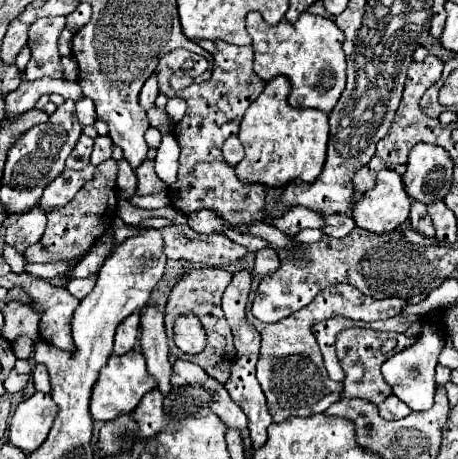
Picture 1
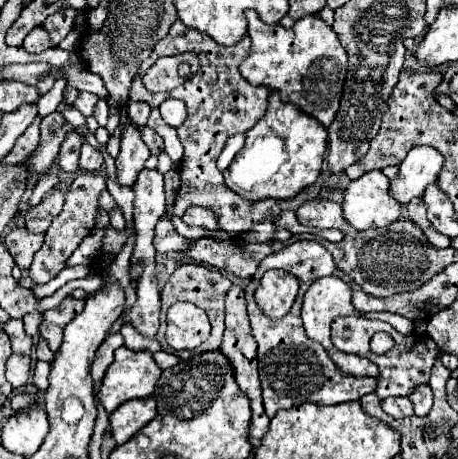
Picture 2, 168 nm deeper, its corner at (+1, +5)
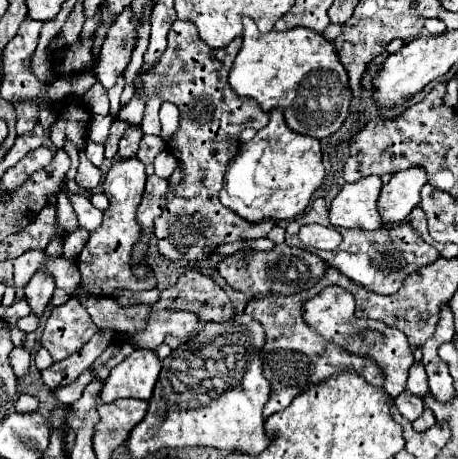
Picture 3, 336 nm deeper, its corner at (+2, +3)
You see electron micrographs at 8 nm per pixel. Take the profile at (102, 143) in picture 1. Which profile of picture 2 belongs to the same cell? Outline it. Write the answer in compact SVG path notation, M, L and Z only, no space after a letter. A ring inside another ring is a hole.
M82 127L78 129L78 133L80 133L82 139L84 139L82 149L80 149L80 171L84 171L84 173L98 173L98 171L104 167L102 153L100 153L98 149L94 149L94 147L86 141L86 133L82 131Z

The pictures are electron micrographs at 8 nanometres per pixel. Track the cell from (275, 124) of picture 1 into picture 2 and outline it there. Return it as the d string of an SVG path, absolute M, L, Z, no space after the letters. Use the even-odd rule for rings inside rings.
M272 91L266 115L246 133L246 145L226 169L224 181L234 193L252 203L262 199L292 199L304 187L316 183L326 157L326 139L328 133L316 119L300 113L290 103L282 103L278 93Z

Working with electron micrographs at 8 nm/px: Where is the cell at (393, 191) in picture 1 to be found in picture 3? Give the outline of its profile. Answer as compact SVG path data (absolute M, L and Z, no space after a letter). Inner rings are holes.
M365 177L355 183L345 183L329 209L331 225L367 231L381 229L383 221L377 209L381 185L381 177Z

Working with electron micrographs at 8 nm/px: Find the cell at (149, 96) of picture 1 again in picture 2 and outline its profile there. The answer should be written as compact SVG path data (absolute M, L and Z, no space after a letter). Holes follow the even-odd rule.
M132 101L132 103L128 105L128 117L130 117L130 123L134 123L138 129L146 127L148 115L150 115L150 107L148 107L146 103L142 103L142 101L138 101L138 103Z

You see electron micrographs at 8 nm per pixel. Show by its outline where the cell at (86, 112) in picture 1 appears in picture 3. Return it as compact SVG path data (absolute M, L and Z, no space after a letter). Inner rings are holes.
M87 141L87 149L85 149L85 153L87 153L87 157L89 157L89 161L93 163L93 165L101 165L101 161L103 161L103 145L99 145L99 143L95 143L95 141Z

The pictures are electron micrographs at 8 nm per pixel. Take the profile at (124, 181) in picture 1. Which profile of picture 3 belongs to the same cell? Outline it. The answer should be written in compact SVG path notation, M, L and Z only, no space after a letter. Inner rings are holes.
M129 7L117 19L119 21L113 23L115 27L109 33L109 39L105 39L105 47L101 49L101 67L97 67L97 79L107 89L111 89L117 83L119 75L125 71L137 39Z

